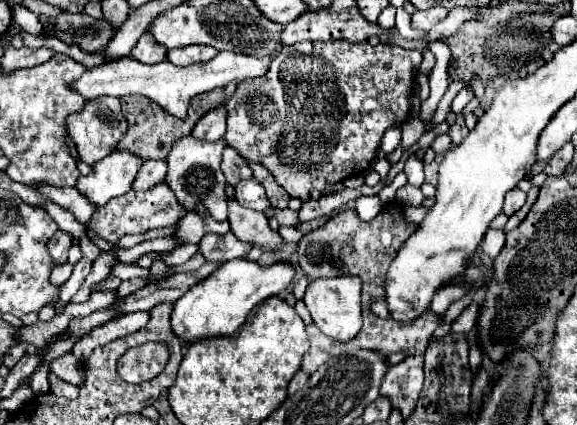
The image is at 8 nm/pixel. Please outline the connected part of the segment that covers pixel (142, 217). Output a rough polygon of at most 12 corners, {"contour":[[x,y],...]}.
{"contour":[[166,182],[112,200],[86,228],[106,242],[174,226],[188,212]]}

